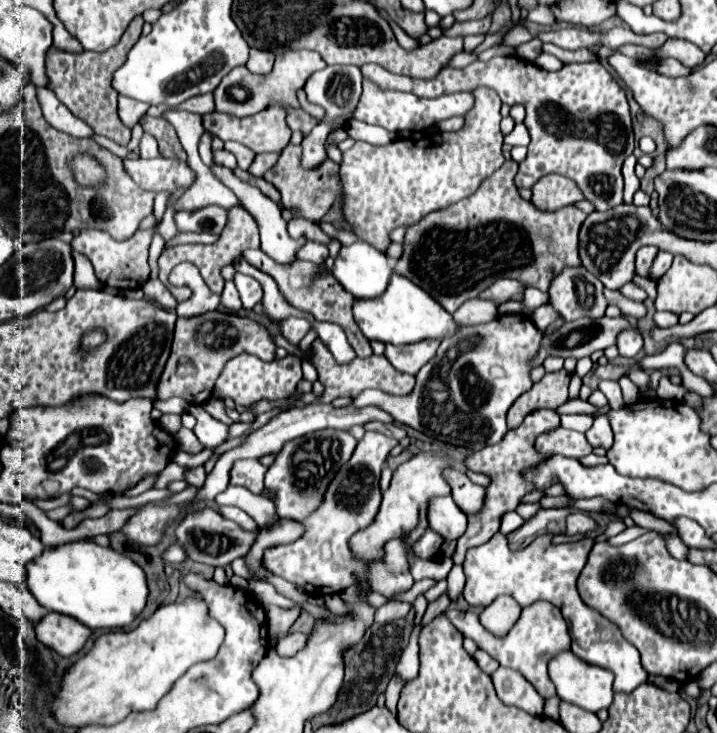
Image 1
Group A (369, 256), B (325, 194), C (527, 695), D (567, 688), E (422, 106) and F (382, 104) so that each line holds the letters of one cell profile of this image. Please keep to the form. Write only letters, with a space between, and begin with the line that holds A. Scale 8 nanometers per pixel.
A
B
C
D
E F

